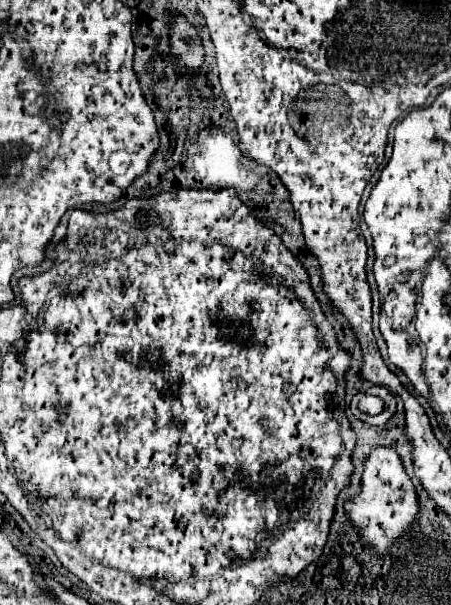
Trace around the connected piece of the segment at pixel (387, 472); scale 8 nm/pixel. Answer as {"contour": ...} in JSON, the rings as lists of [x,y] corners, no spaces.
{"contour":[[[374,449],[370,453],[362,475],[362,489],[352,501],[346,501],[346,511],[360,531],[362,541],[372,545],[378,553],[386,553],[388,547],[408,531],[418,515],[418,495],[394,449]]]}

